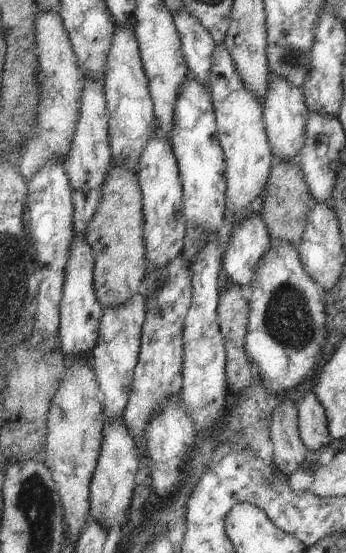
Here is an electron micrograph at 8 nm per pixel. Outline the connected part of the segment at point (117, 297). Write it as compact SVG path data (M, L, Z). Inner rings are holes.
M113 166L102 187L102 200L88 225L86 239L93 248L96 266L94 286L104 307L119 307L135 294L142 293L148 273L142 187L137 171L125 166Z

